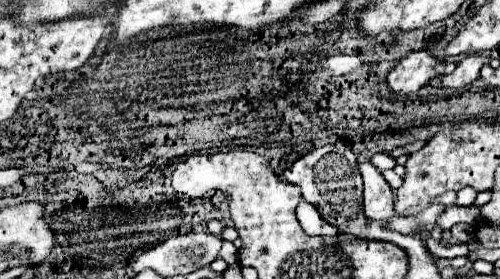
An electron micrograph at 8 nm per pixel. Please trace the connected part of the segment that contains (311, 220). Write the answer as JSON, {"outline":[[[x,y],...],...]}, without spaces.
{"outline":[[[299,202],[297,206],[297,220],[301,224],[301,228],[309,234],[309,236],[335,236],[339,230],[331,224],[327,224],[319,212],[315,210],[315,206],[311,206],[309,202]]]}

